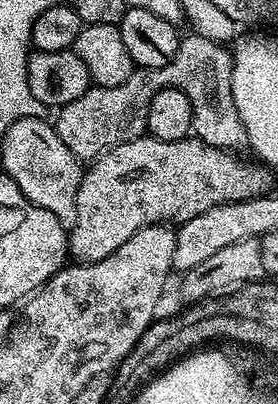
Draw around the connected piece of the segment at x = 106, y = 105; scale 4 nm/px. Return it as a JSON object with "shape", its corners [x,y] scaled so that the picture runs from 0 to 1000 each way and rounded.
{"shape":[[[691,79],[651,92],[647,116],[626,141],[583,168],[478,171],[432,213],[320,210],[317,225],[281,248],[212,265],[194,309],[223,356],[291,396],[327,396],[403,361],[522,339],[532,309],[540,248],[597,218],[669,228],[691,260],[691,309],[701,339],[723,342],[788,371],[863,376],[892,361],[885,317],[856,287],[835,235],[835,126],[817,111]]]}

